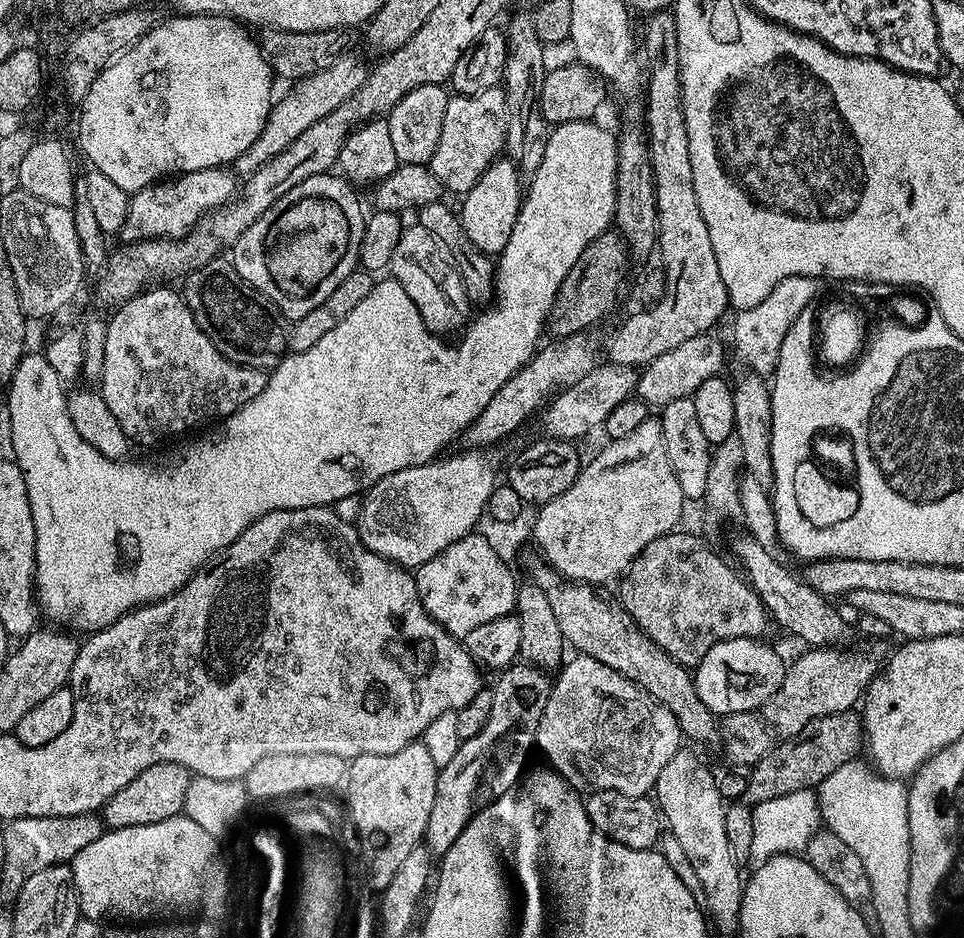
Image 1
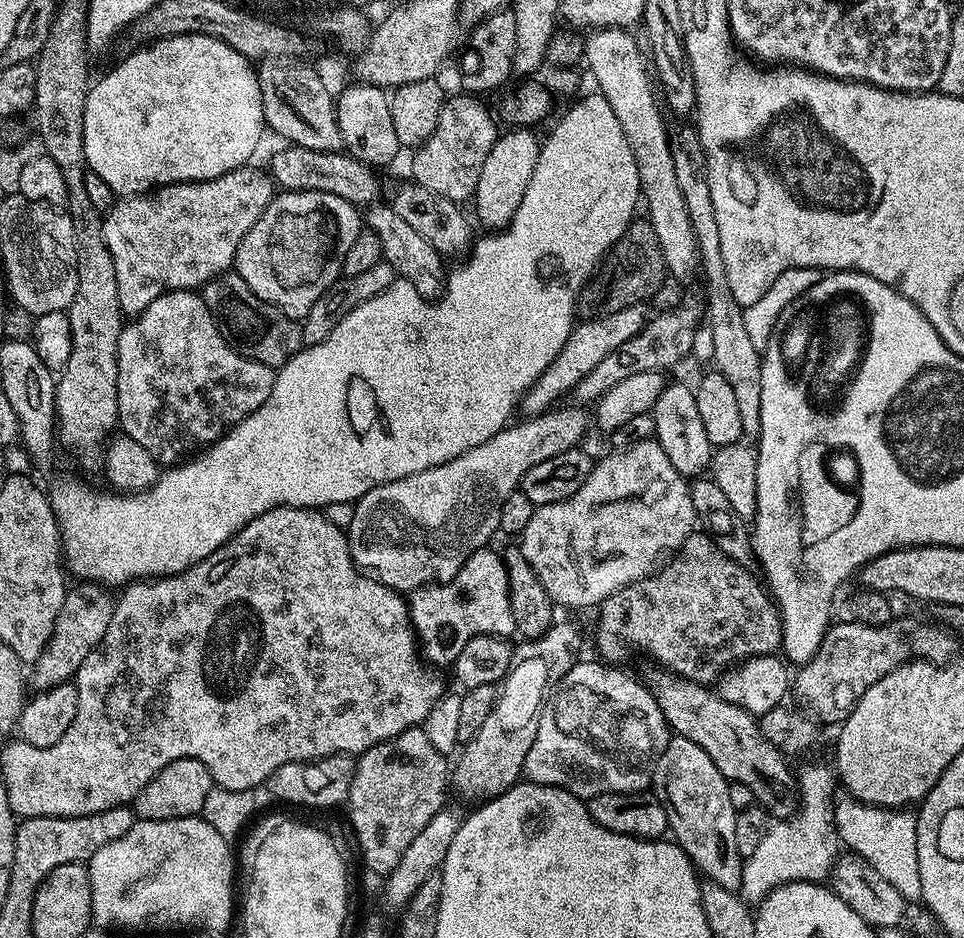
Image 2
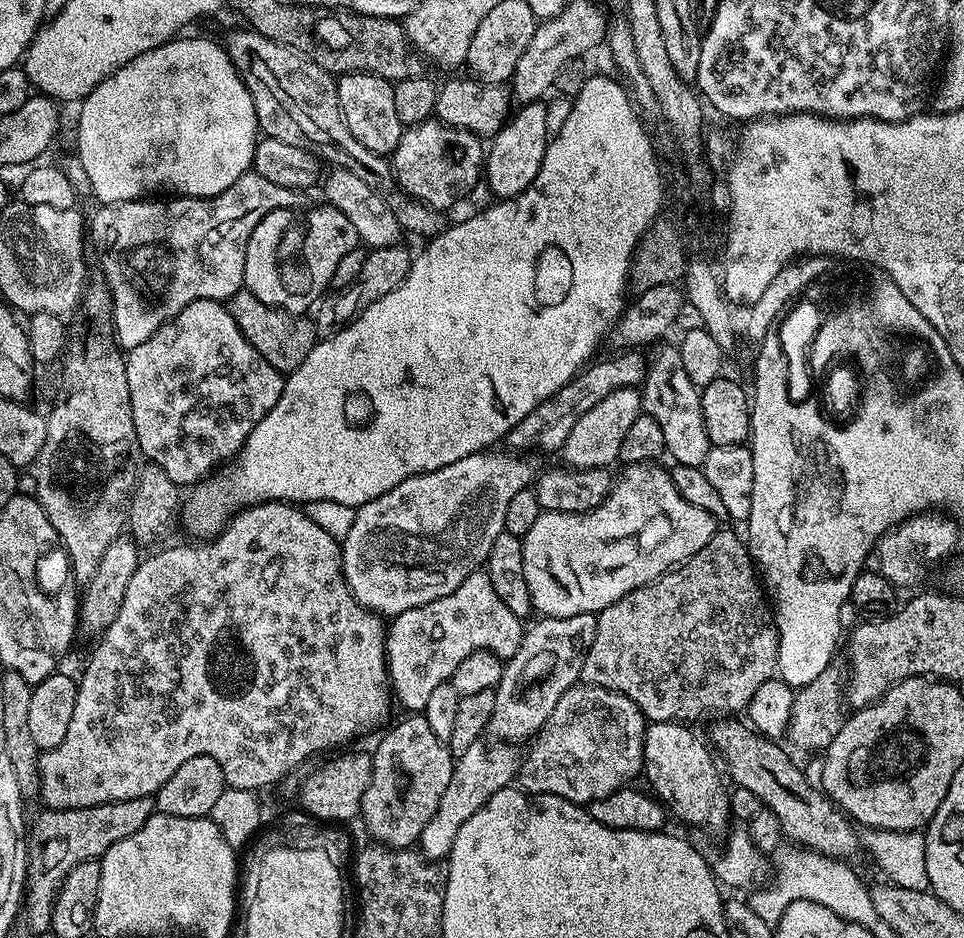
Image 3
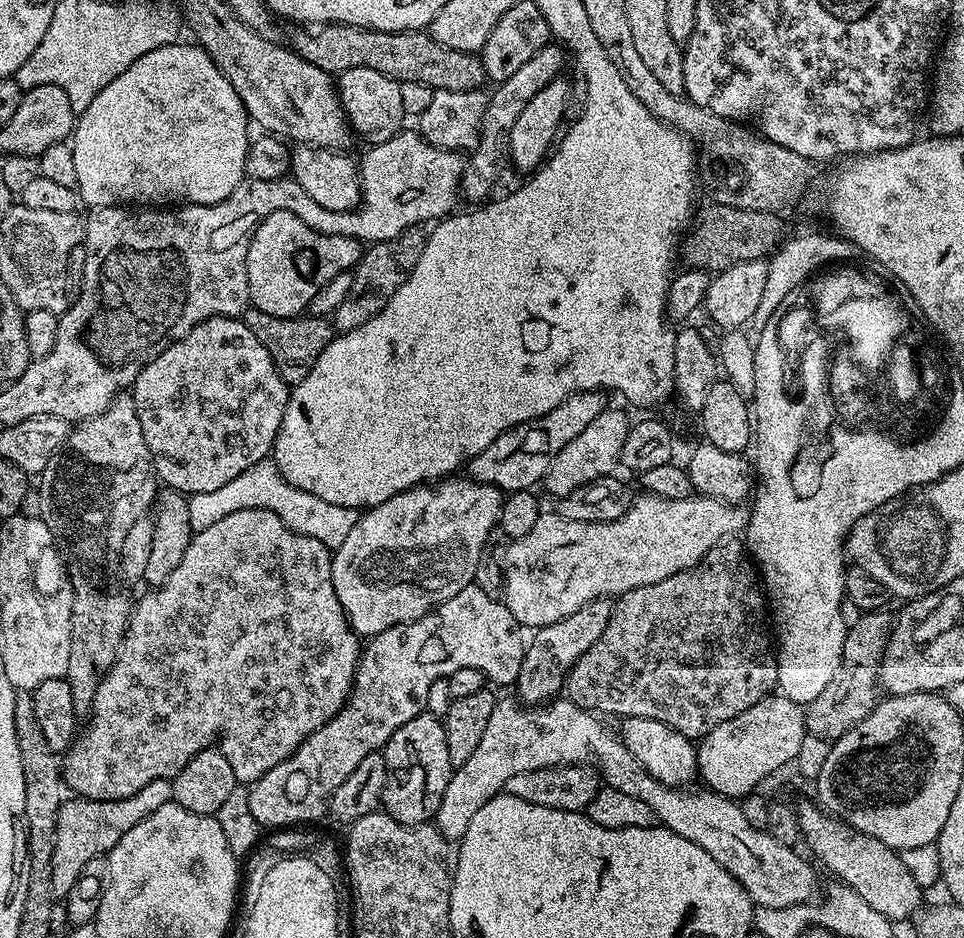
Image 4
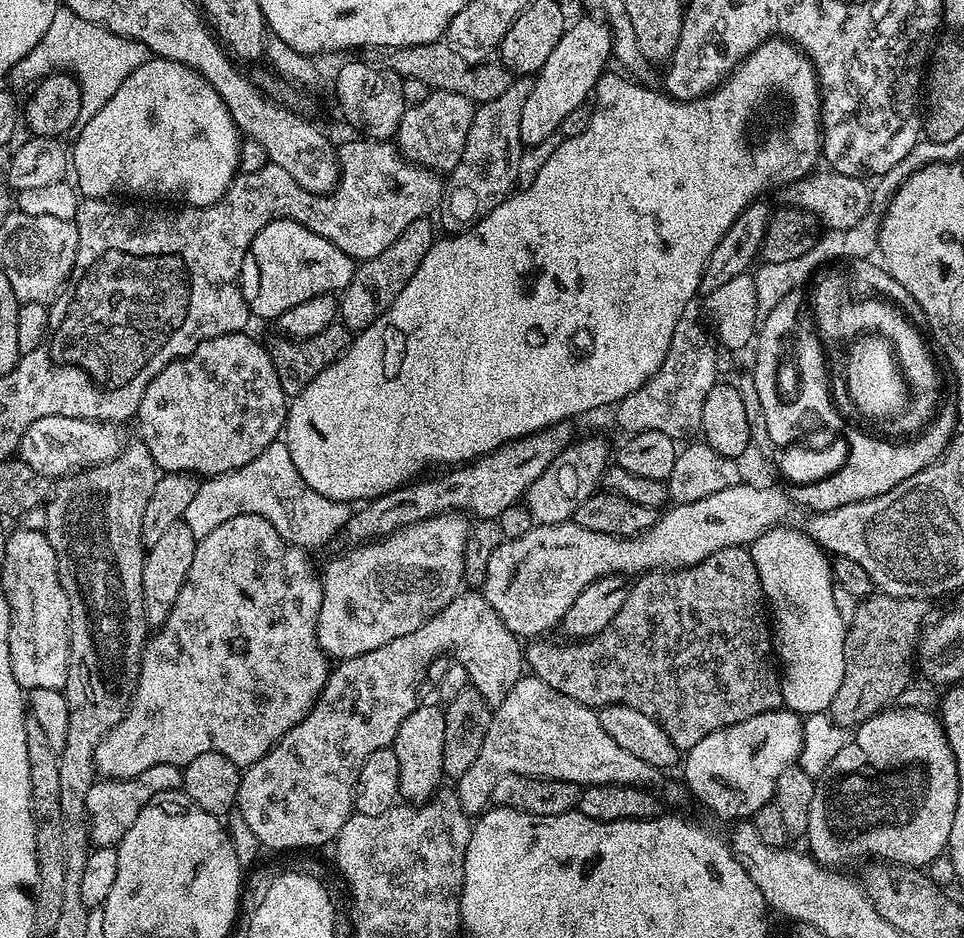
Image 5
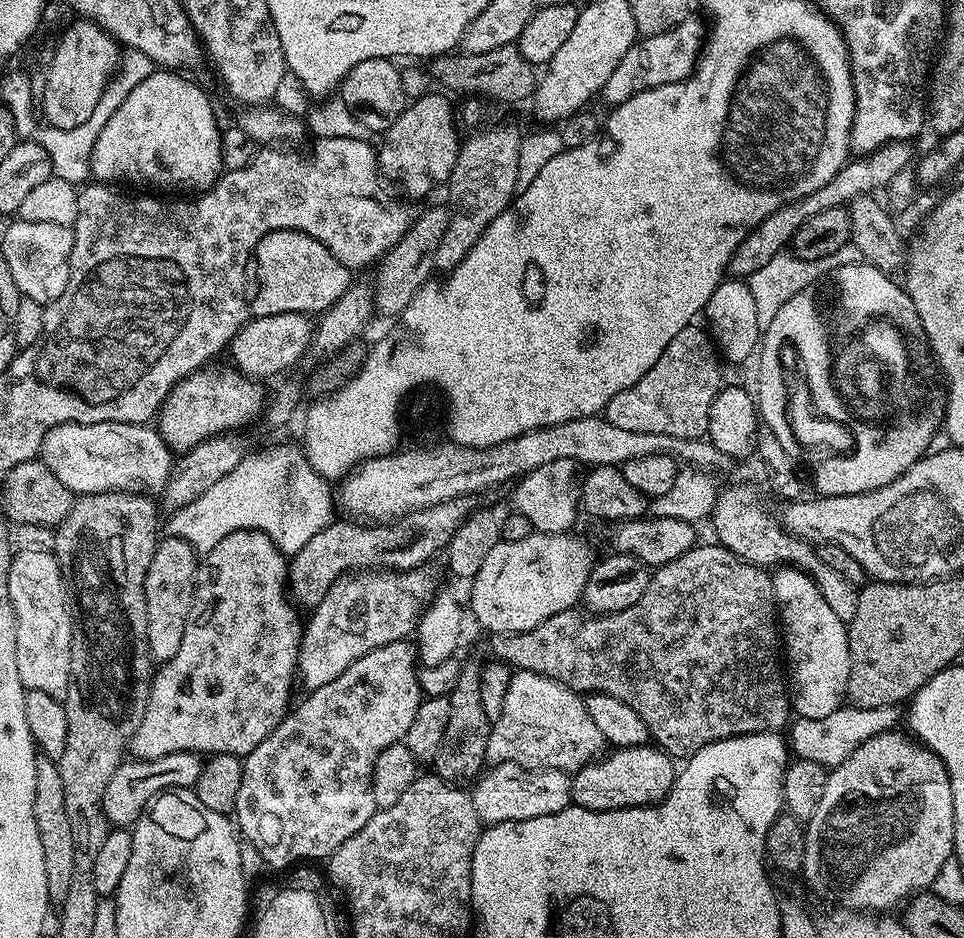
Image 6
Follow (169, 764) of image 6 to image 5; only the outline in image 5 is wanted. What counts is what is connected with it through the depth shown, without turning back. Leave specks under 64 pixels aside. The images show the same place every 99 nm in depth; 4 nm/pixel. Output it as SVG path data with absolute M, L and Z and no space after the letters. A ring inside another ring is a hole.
M150 766L150 770L142 770L134 778L125 780L97 779L86 794L86 814L88 815L88 839L97 848L110 848L120 843L120 840L134 826L134 818L142 810L150 798L163 792L175 792L183 785L184 773L181 768L170 766Z

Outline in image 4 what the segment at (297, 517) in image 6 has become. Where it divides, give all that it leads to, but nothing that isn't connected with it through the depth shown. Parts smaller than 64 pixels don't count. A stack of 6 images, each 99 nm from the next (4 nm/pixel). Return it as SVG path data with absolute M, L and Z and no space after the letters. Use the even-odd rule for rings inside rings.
M270 460L256 463L249 470L238 474L238 477L222 486L221 489L189 497L188 502L193 533L201 532L207 526L212 526L214 522L218 522L219 519L237 510L256 508L270 510L281 518L288 529L317 538L330 550L335 550L346 540L347 535L354 530L354 523L360 513L357 508L336 506L334 503L323 501L317 495L310 494L309 491L290 486L282 478L275 463Z

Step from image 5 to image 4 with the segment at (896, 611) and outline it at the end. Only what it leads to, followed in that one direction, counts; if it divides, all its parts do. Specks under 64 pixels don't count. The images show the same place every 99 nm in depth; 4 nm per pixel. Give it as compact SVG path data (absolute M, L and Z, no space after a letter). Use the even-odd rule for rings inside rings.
M884 610L863 613L858 618L858 622L848 628L842 646L842 658L838 666L838 674L834 674L834 678L830 678L830 686L826 686L826 690L822 690L822 694L818 694L818 698L814 698L814 702L810 702L804 708L804 727L807 735L817 736L818 739L827 742L835 742L838 738L842 738L842 734L854 730L854 726L858 726L858 722L862 722L862 718L866 718L866 714L870 714L876 709L880 658L884 655L884 647L888 645L888 635L891 634L894 623L893 617L891 615L888 617L886 613L887 611Z

